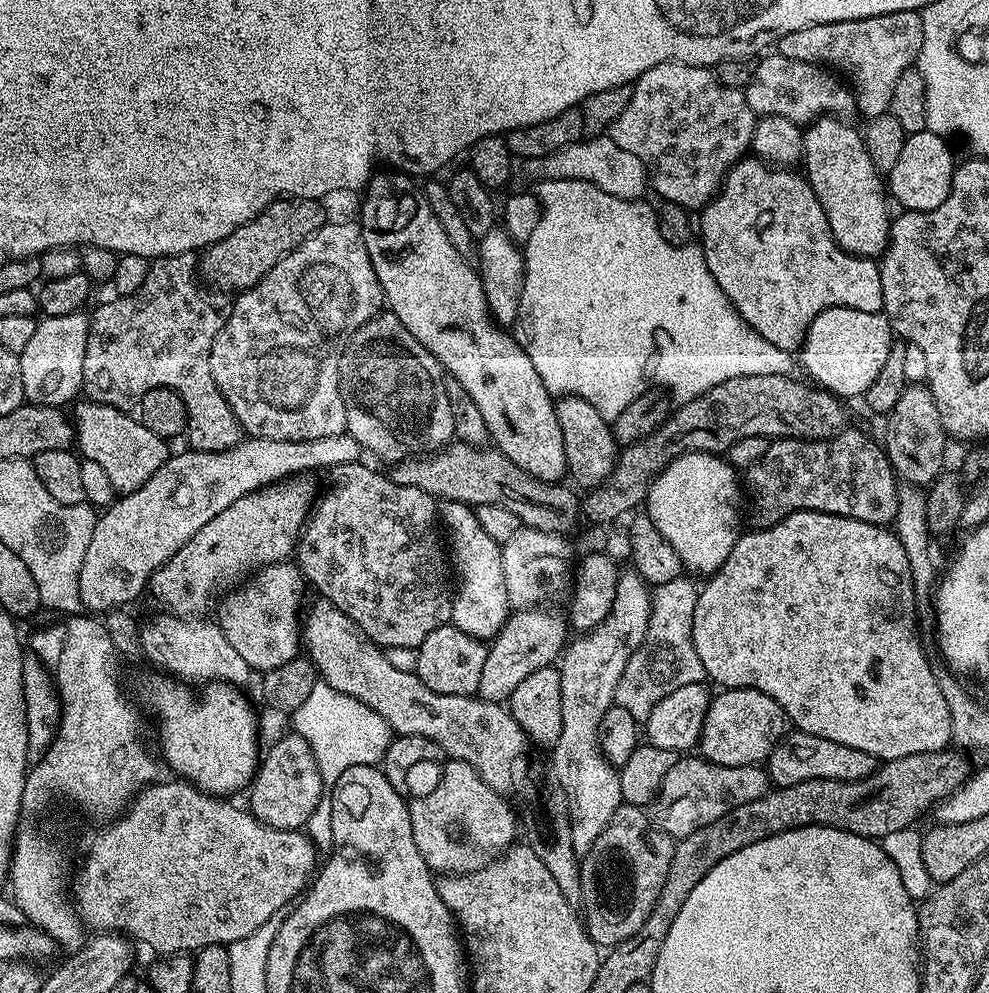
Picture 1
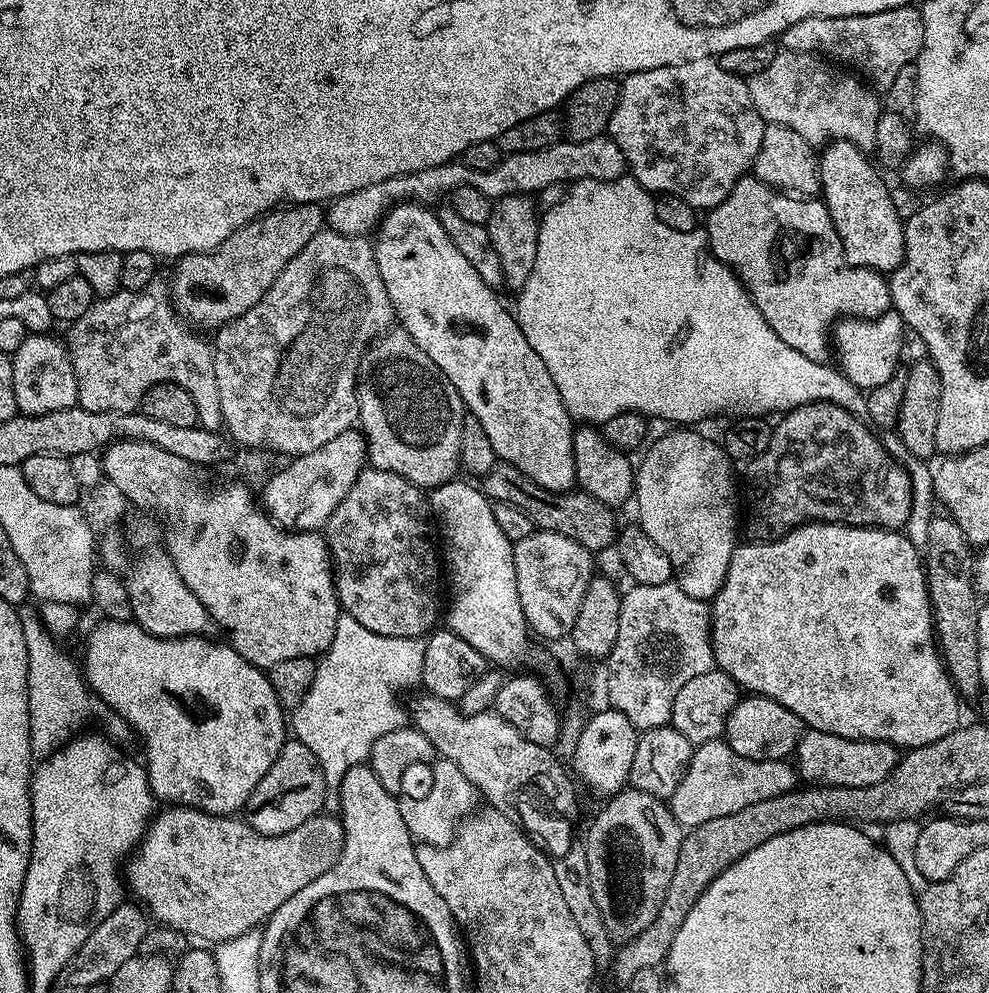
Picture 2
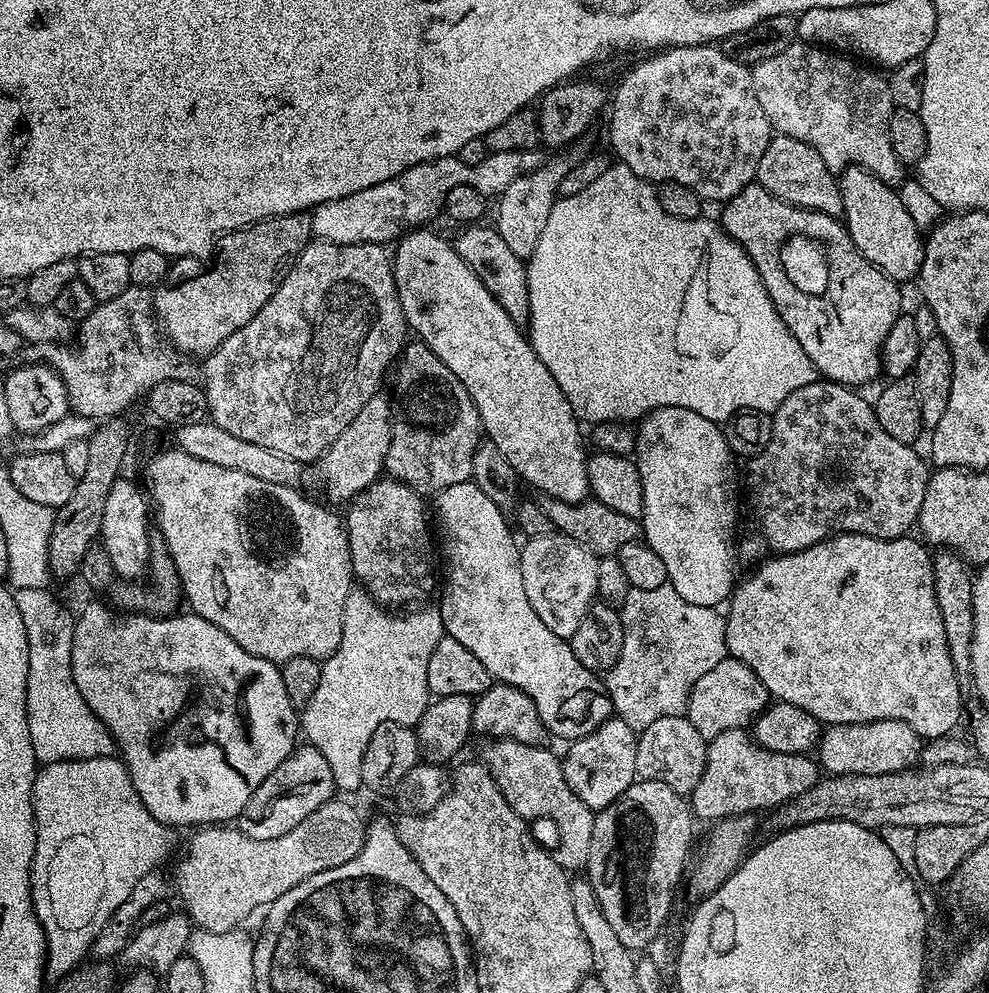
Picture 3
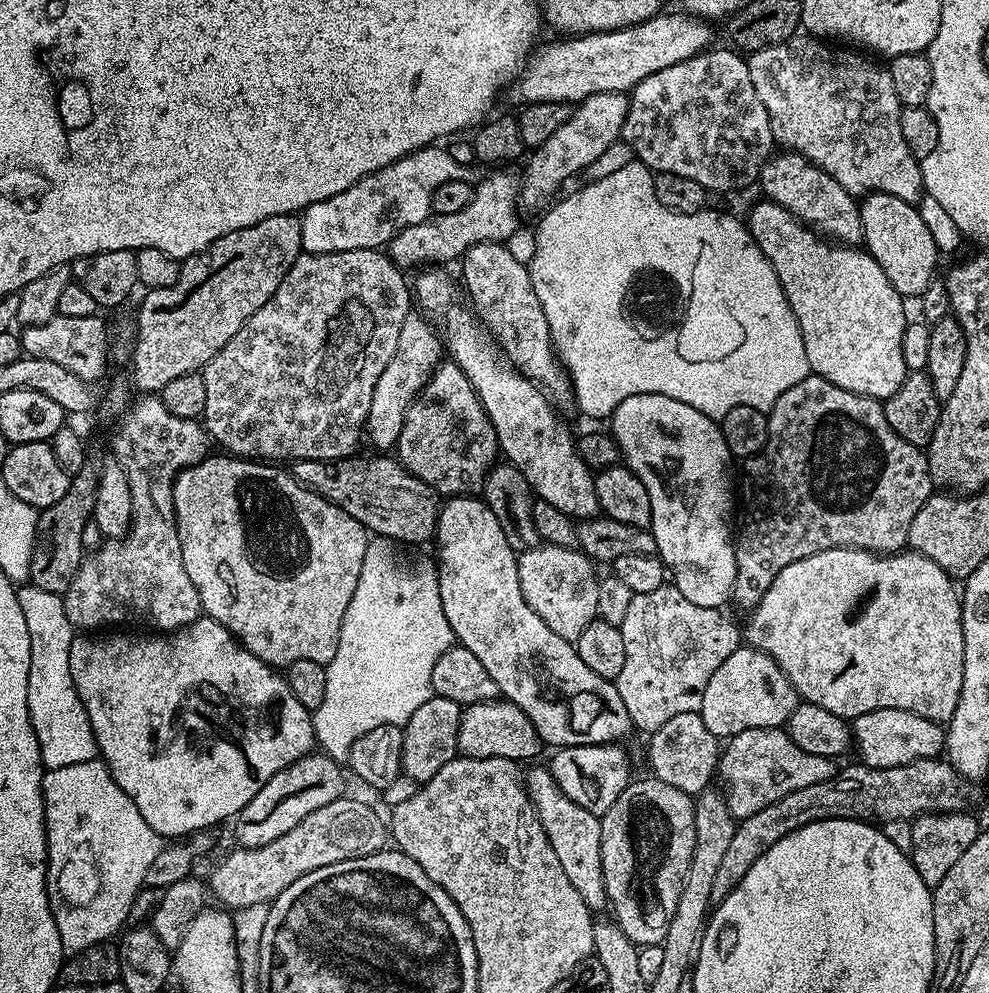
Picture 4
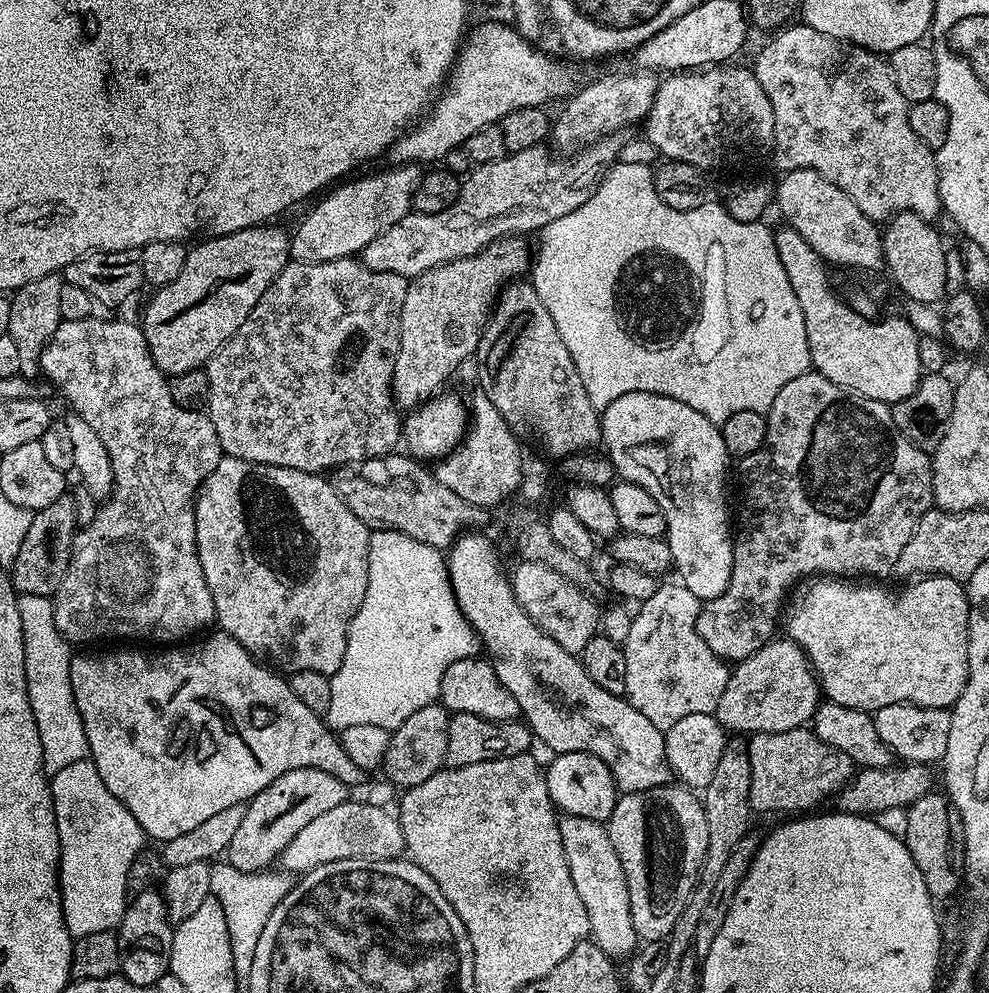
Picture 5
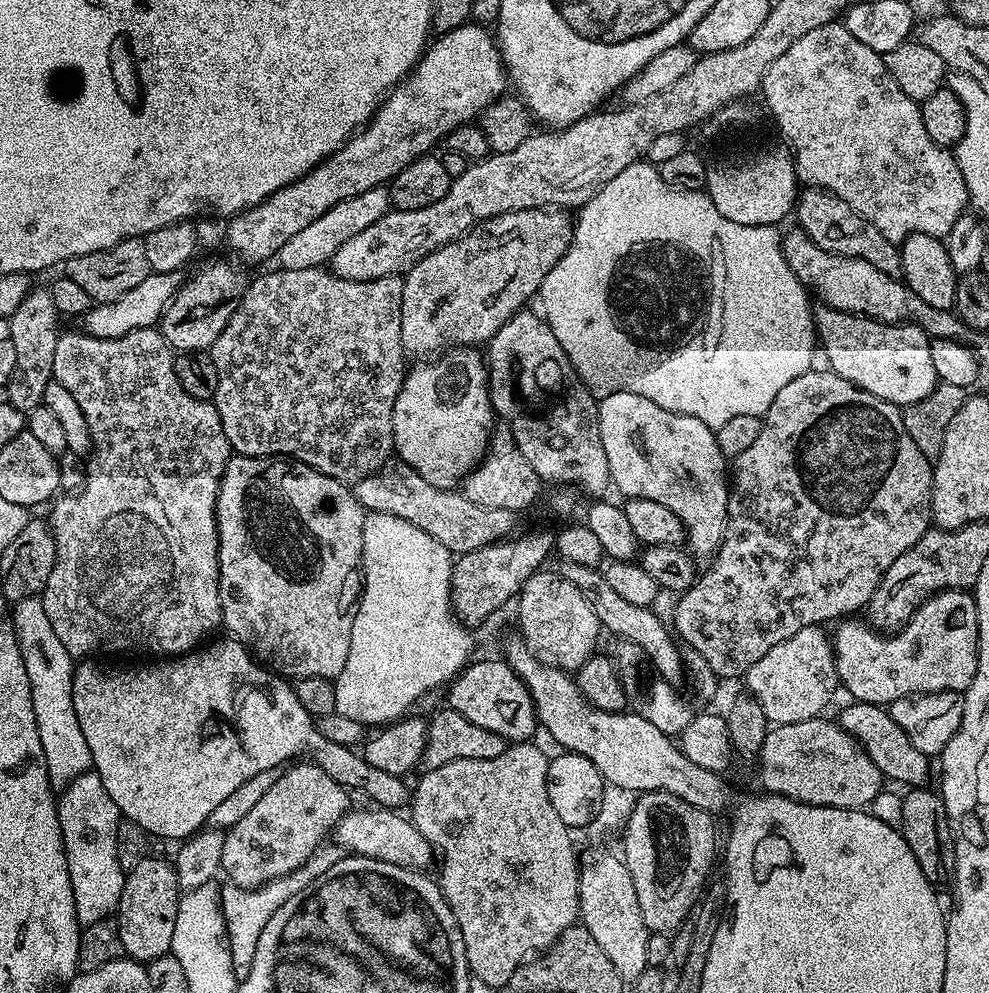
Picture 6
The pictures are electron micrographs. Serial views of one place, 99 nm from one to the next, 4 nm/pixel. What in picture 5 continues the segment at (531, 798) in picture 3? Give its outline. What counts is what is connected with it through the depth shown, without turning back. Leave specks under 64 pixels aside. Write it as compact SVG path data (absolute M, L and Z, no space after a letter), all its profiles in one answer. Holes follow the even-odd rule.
M567 814L561 815L559 822L562 846L566 850L566 866L570 866L574 890L578 890L582 906L586 906L592 943L613 958L631 957L638 947L638 937L634 930L634 918L630 918L630 896L626 890L622 862L618 862L607 827L598 820Z

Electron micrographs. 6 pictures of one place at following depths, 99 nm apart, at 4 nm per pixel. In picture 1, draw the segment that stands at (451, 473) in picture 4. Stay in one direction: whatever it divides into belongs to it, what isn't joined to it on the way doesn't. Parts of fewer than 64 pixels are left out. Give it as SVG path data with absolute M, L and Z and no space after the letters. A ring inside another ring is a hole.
M381 311L380 315L372 320L367 320L358 331L352 333L340 352L340 393L342 402L346 406L348 435L358 441L365 453L373 452L378 459L385 460L385 465L388 466L397 464L399 460L410 460L414 456L431 456L433 452L439 452L441 448L453 443L454 440L454 414L450 414L450 402L446 398L446 386L444 385L445 379L444 369L432 357L430 350L426 350L422 346L422 342L418 342L418 338L414 338L414 334L410 334L410 330L406 330L406 326L402 326L402 322L398 322L398 318L392 312Z

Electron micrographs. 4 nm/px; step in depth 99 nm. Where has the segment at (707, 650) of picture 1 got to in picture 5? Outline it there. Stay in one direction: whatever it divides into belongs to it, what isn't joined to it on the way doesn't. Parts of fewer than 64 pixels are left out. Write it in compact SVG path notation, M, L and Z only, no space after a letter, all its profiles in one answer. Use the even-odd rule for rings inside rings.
M825 575L823 578L813 579L809 584L812 585L805 590L801 600L796 600L793 604L791 601L787 605L786 615L782 620L782 628L783 631L784 628L788 631L785 632L787 639L804 649L804 653L808 656L808 662L812 666L812 671L816 673L816 679L820 682L820 691L831 703L838 706L850 706L854 710L875 714L882 706L890 706L891 704L917 704L923 708L951 709L952 705L958 702L962 690L966 690L968 671L972 668L968 657L968 593L961 581L949 576L925 576L909 583L912 585L901 594L900 600L896 600L894 593L887 592L880 585L883 583L880 582L857 582L852 578Z

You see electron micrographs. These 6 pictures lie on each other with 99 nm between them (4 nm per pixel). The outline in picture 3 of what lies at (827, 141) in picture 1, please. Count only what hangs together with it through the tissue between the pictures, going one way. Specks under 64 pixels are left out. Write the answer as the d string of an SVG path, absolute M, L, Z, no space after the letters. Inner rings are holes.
M849 166L839 173L838 183L844 207L842 223L862 258L885 272L891 280L915 281L922 266L925 237L922 232L920 236L920 228L911 210L904 205L903 198L896 193L897 189L882 182L865 168L855 166Z

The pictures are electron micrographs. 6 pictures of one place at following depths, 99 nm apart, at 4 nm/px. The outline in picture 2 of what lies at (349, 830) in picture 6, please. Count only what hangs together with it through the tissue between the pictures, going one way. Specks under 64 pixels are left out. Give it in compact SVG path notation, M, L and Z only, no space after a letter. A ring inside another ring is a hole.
M179 806L163 810L153 815L147 831L127 857L128 888L155 923L157 920L176 932L197 936L200 942L229 940L259 929L286 898L294 898L302 886L310 886L314 878L322 878L338 862L344 849L343 823L332 814L311 816L286 834L263 836L240 818L212 816L196 808Z

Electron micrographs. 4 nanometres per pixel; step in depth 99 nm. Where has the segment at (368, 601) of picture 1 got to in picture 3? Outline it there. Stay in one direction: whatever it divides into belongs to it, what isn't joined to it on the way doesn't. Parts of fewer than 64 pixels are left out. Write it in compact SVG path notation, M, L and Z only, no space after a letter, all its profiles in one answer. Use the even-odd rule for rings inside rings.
M381 478L376 483L371 484L365 492L360 493L351 501L348 516L343 517L344 530L348 533L348 549L350 550L350 562L352 563L352 575L358 581L359 587L367 592L377 604L383 606L388 610L396 610L399 604L408 604L404 606L412 606L415 600L424 600L432 592L432 587L437 587L438 576L432 573L432 536L428 533L428 516L424 513L424 500L425 497L419 492L415 492L413 488L408 488L406 485L401 484L399 480L391 478Z

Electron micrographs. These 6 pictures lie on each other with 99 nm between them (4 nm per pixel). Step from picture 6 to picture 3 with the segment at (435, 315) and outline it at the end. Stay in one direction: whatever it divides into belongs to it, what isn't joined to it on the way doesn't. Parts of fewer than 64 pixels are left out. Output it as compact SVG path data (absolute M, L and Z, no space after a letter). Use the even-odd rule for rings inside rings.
M383 394L371 396L366 406L354 414L354 422L350 422L350 426L346 426L346 430L342 430L342 434L334 438L334 442L321 454L319 460L311 465L312 472L316 475L316 488L329 500L325 500L329 505L337 506L343 500L351 501L381 479L391 433L392 405L389 397Z

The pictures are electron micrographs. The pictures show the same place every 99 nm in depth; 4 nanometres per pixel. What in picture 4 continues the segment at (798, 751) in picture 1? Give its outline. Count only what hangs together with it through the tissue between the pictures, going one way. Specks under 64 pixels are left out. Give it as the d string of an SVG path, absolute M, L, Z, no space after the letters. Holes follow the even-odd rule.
M870 710L851 721L854 752L868 768L893 768L939 757L946 748L946 732L937 721L910 710Z

